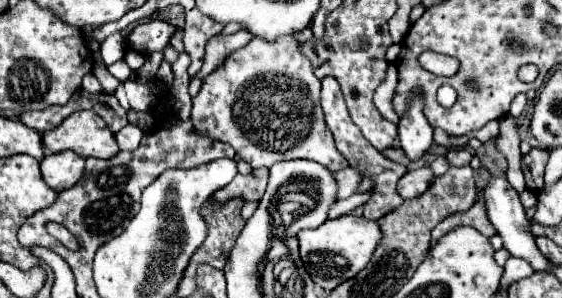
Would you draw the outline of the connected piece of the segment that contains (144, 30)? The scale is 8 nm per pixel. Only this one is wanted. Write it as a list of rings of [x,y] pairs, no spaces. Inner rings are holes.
[[[149,19],[133,27],[133,31],[129,33],[129,45],[133,45],[141,53],[161,51],[169,45],[173,33],[175,33],[175,25],[161,19]]]

